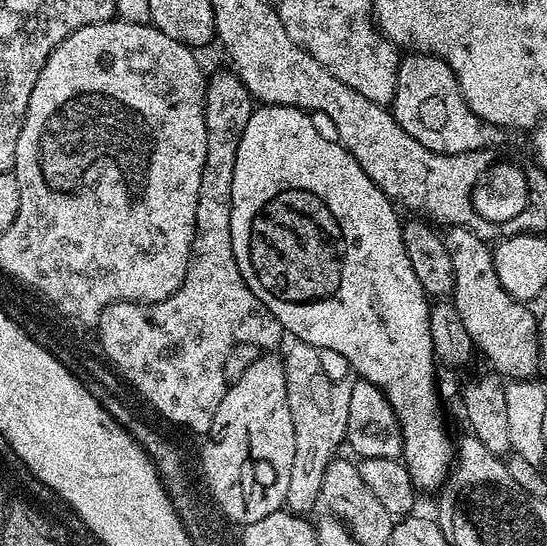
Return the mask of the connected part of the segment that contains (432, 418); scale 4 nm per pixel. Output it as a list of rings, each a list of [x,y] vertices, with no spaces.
[[[261,104],[254,109],[247,120],[247,128],[243,128],[241,139],[237,145],[235,156],[235,172],[231,180],[231,248],[235,260],[239,264],[239,272],[243,280],[255,292],[258,300],[266,306],[279,320],[282,331],[289,330],[298,342],[306,342],[319,348],[331,348],[339,352],[349,361],[350,371],[358,379],[370,382],[379,388],[385,396],[395,416],[397,426],[401,429],[401,458],[404,461],[409,479],[418,491],[440,491],[441,483],[449,475],[455,453],[454,443],[449,442],[449,434],[445,431],[445,418],[441,415],[441,398],[437,395],[437,374],[433,371],[435,355],[431,344],[431,324],[429,323],[430,299],[427,297],[423,284],[419,284],[419,276],[415,276],[415,268],[411,268],[411,260],[407,260],[407,248],[403,248],[401,228],[402,219],[397,219],[398,211],[394,203],[377,185],[363,172],[363,168],[348,154],[340,142],[332,137],[324,138],[317,131],[317,126],[309,118],[304,109],[284,104]]]

